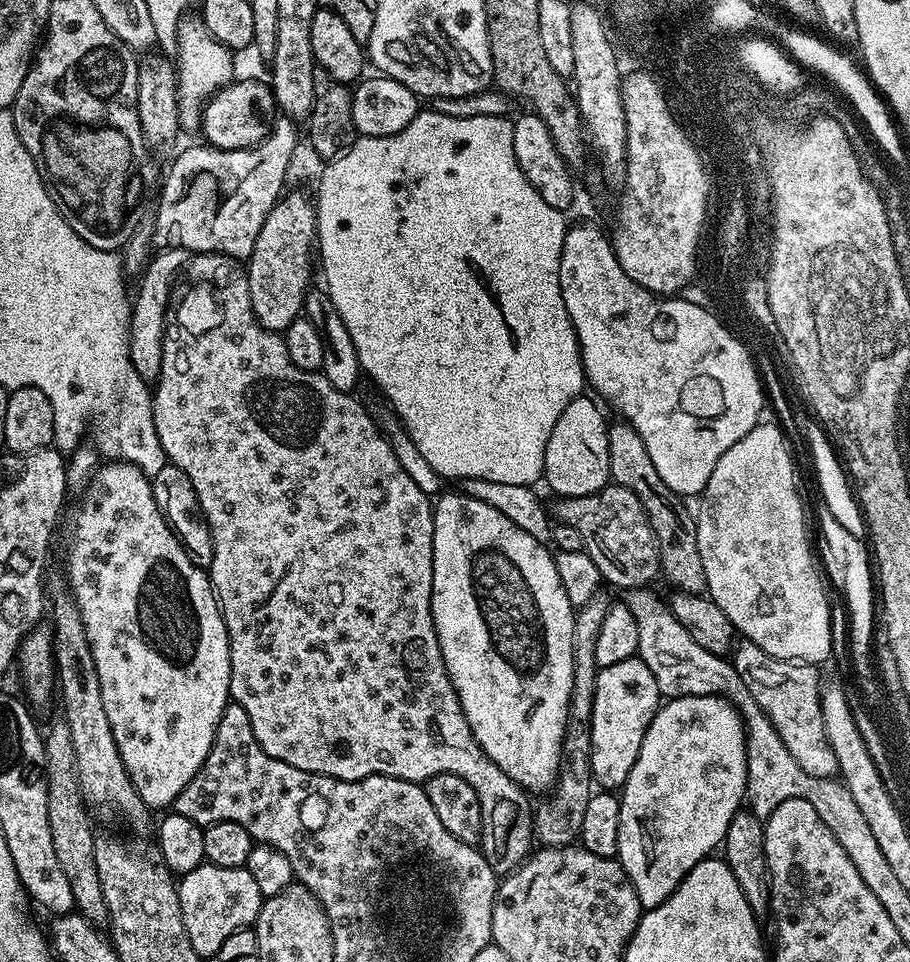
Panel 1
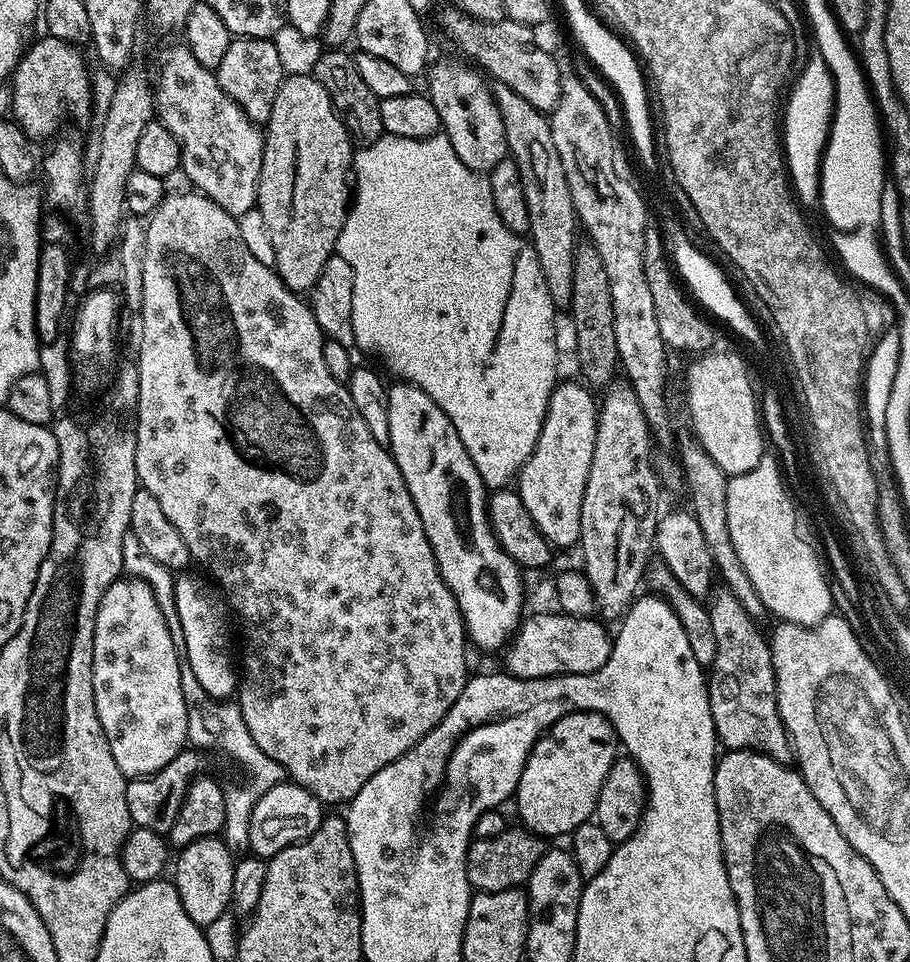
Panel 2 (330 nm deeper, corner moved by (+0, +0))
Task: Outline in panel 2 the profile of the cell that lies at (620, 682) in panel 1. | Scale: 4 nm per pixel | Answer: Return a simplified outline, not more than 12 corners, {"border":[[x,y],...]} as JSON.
{"border":[[567,712],[532,748],[519,823],[567,837],[595,817],[612,724]]}

